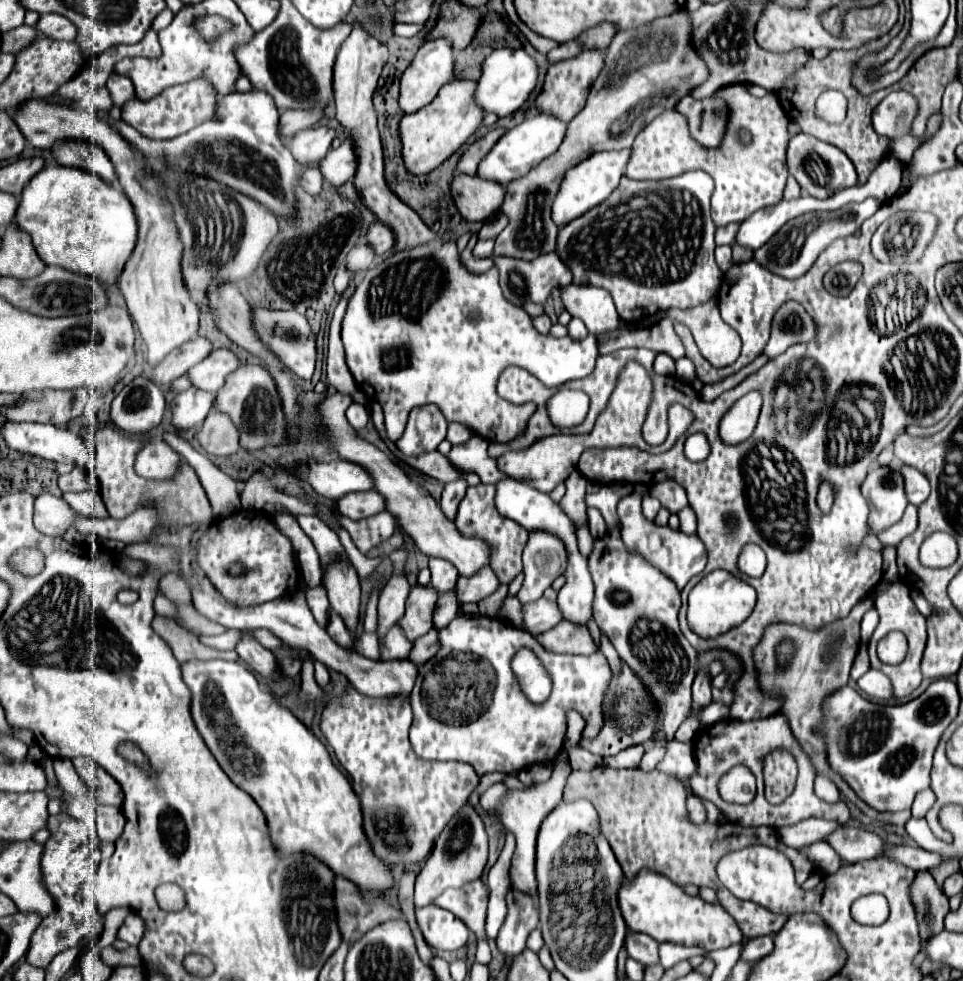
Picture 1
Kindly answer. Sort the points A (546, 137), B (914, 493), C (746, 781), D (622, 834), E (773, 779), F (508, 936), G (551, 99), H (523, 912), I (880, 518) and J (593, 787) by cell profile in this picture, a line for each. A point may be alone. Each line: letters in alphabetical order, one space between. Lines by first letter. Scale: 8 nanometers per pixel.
A
B
C
D J
E
F H
G
I

